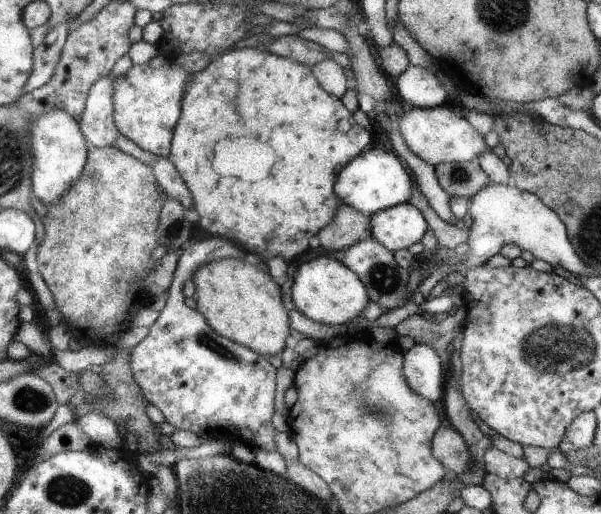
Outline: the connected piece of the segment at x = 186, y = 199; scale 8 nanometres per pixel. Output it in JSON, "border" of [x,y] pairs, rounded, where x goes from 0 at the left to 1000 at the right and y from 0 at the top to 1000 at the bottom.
{"border":[[[273,305],[260,307],[260,315],[253,323],[275,383],[291,385],[313,409],[321,407],[321,379],[318,379],[311,356],[304,352],[295,323],[281,307]]]}

